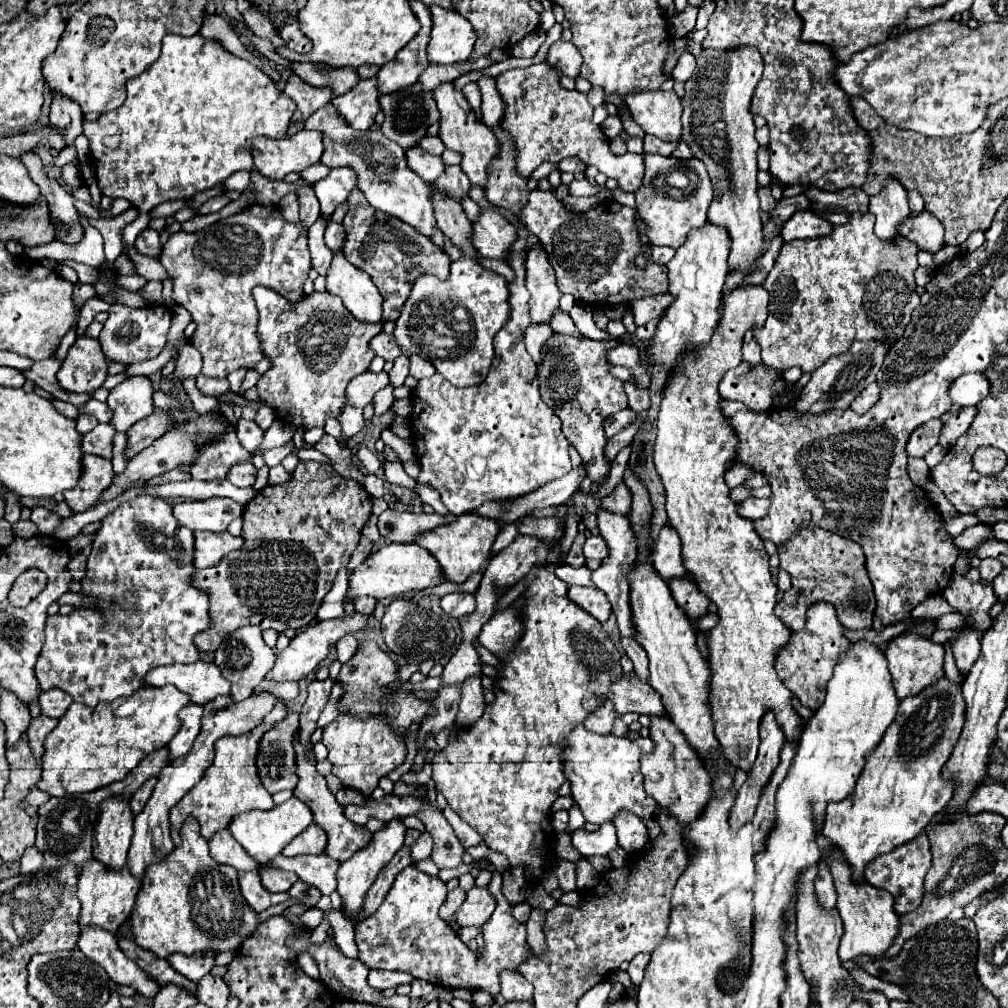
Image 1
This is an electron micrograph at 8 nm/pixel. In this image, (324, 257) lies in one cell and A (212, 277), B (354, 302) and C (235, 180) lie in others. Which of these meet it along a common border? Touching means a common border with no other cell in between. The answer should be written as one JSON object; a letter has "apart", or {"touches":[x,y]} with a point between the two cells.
{"A":{"touches":[309,250]},"B":{"touches":[330,265]},"C":"apart"}

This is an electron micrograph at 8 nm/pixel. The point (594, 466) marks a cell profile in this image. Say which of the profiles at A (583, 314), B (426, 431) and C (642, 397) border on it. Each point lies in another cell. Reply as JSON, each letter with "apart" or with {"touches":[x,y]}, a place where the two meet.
{"A":{"touches":[601,340]},"B":{"touches":[550,407]},"C":{"touches":[626,394]}}

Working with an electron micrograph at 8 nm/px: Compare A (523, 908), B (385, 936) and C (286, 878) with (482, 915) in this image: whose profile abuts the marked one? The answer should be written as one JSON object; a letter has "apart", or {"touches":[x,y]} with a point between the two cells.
{"A":"apart","B":{"touches":[495,905]},"C":"apart"}

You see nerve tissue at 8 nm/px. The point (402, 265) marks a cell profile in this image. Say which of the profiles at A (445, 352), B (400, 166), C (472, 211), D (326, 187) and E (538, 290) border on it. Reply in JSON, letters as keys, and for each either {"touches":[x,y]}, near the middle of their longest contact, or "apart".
{"A":{"touches":[421,276]},"B":{"touches":[391,214]},"C":"apart","D":{"touches":[350,193]},"E":"apart"}

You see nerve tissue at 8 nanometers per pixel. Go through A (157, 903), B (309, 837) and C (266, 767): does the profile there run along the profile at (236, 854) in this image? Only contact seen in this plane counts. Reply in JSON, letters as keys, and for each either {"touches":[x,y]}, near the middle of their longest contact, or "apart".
{"A":{"touches":[216,860]},"B":"apart","C":"apart"}

